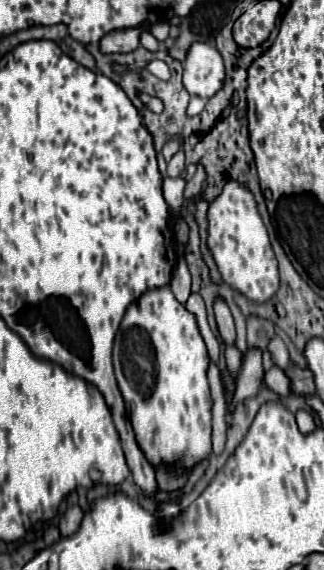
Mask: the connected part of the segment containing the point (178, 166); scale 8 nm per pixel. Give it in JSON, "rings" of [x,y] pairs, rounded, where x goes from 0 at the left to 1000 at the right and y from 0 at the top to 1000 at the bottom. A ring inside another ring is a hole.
{"rings":[[[556,260],[556,263],[525,277],[519,295],[512,295],[512,305],[519,305],[519,309],[556,309],[556,305],[568,302],[568,295],[574,295],[574,288],[568,288],[568,263]]]}

